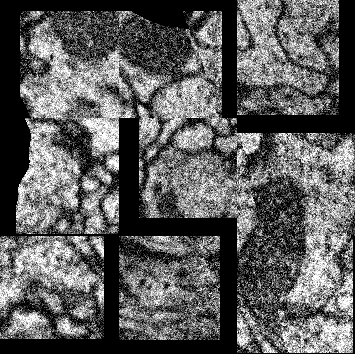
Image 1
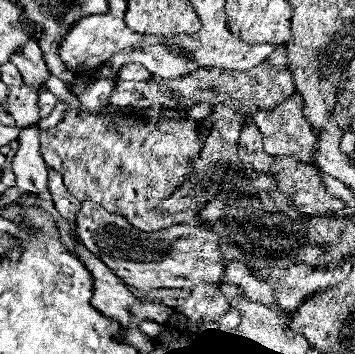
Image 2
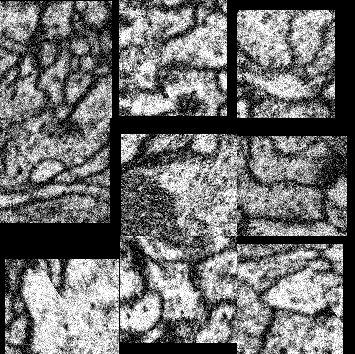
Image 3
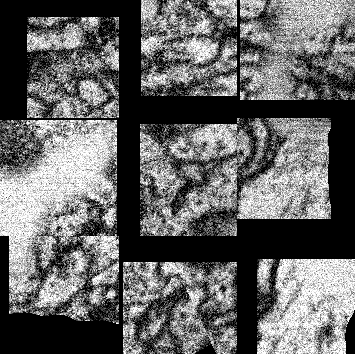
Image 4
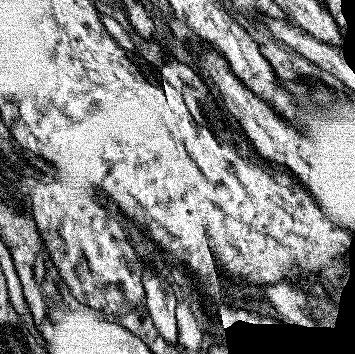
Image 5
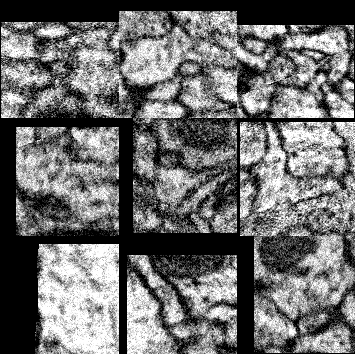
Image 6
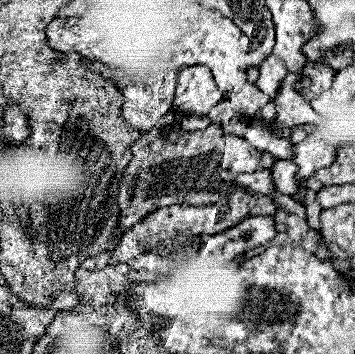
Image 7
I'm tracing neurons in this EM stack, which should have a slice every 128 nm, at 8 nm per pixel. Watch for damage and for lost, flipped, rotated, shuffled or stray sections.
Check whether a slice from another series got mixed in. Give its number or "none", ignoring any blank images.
5

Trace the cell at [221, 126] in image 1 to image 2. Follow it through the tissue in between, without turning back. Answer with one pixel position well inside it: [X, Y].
[266, 86]

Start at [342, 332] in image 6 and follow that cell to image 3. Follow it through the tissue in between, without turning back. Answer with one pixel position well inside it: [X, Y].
[179, 207]

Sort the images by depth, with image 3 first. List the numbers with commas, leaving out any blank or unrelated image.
3, 4, 6, 2, 1, 7

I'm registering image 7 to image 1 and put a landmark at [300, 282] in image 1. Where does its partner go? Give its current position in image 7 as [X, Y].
[36, 250]

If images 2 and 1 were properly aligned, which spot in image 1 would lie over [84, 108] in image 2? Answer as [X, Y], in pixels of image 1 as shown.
[196, 136]

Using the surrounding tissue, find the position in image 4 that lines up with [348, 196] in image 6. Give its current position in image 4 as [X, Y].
[48, 59]

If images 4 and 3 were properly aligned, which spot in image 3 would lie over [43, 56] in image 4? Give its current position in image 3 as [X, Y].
[250, 96]

